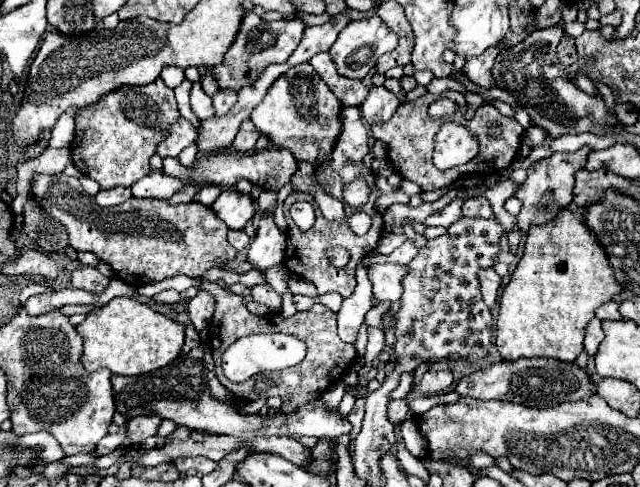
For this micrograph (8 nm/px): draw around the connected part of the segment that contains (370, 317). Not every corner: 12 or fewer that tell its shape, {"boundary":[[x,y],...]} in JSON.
{"boundary":[[380,303],[368,311],[364,322],[383,329],[382,317],[391,303]]}

